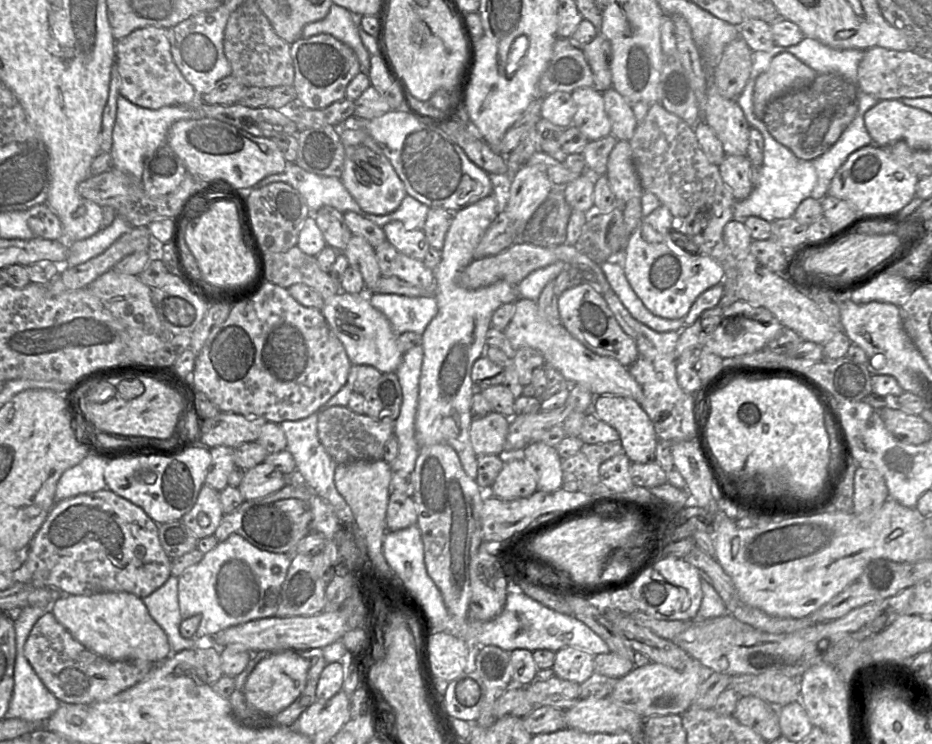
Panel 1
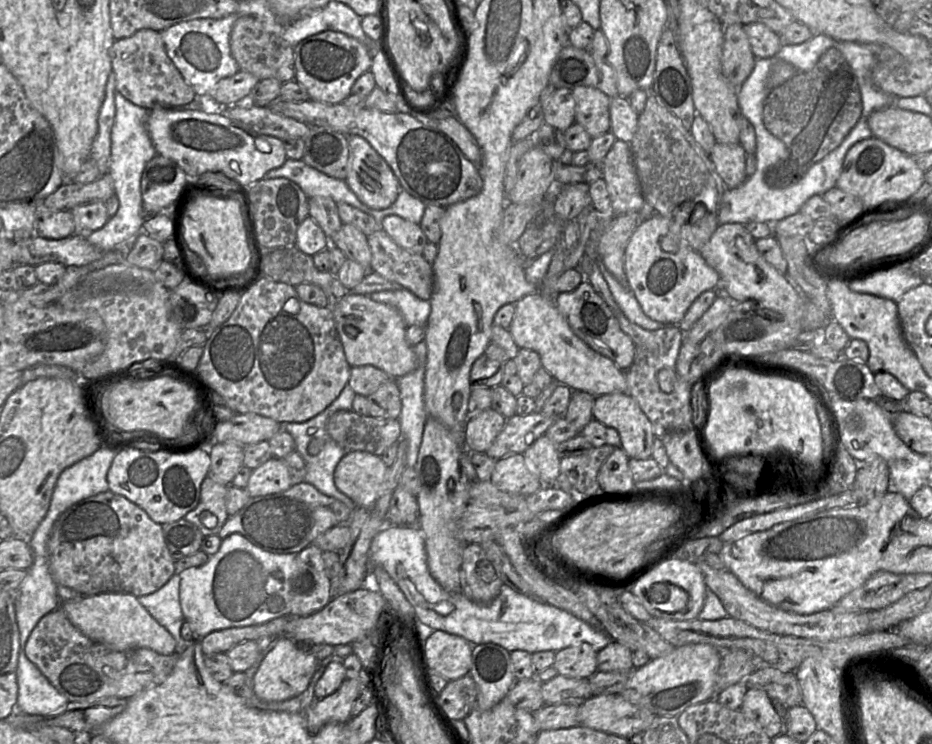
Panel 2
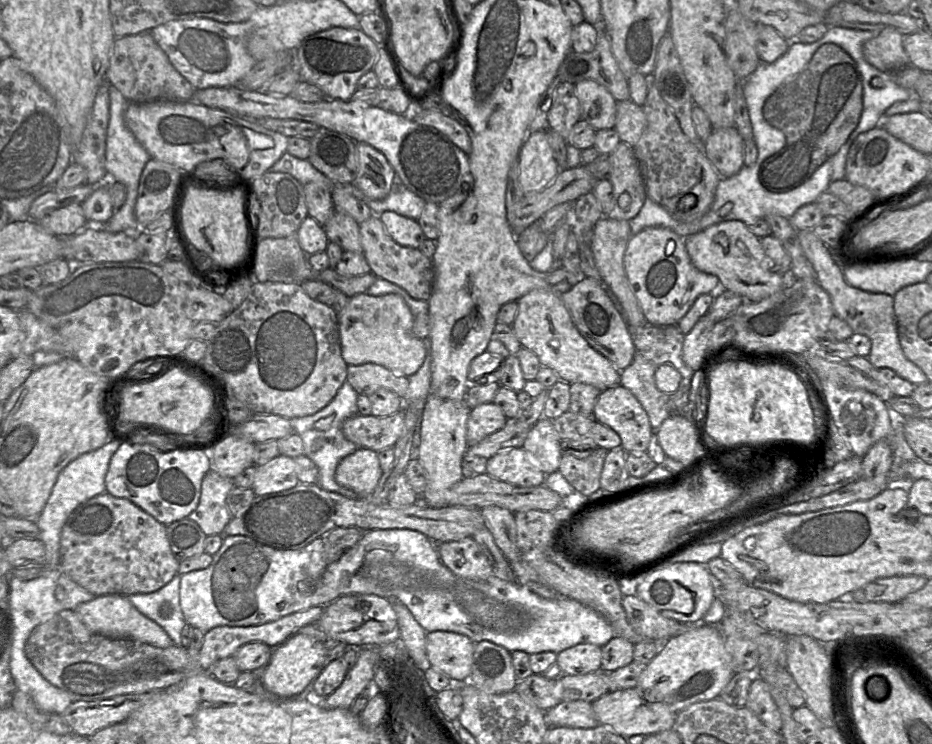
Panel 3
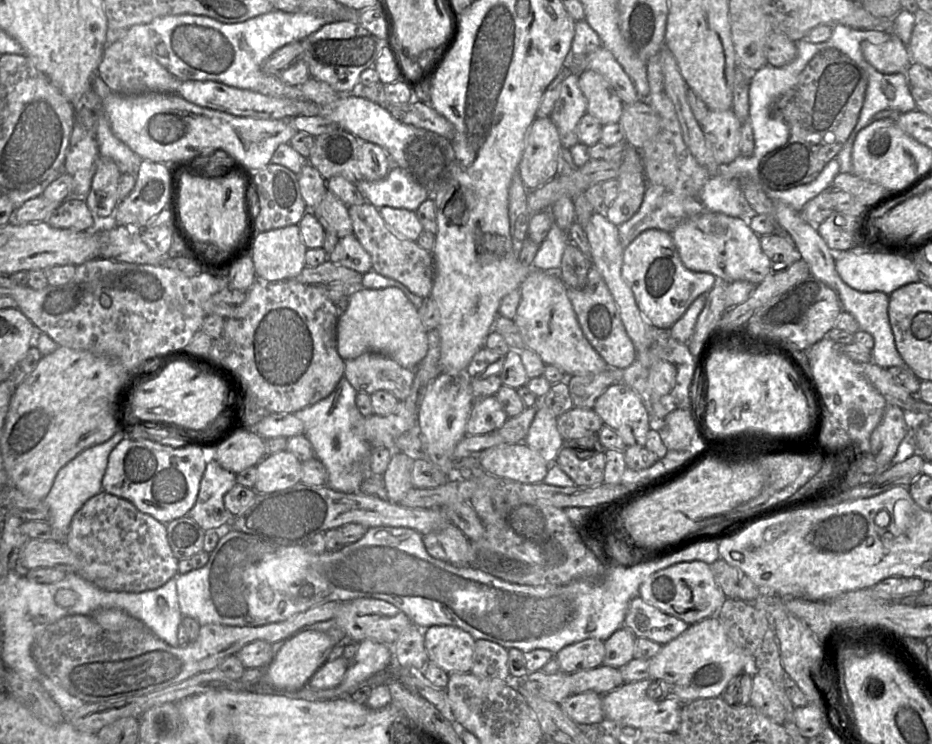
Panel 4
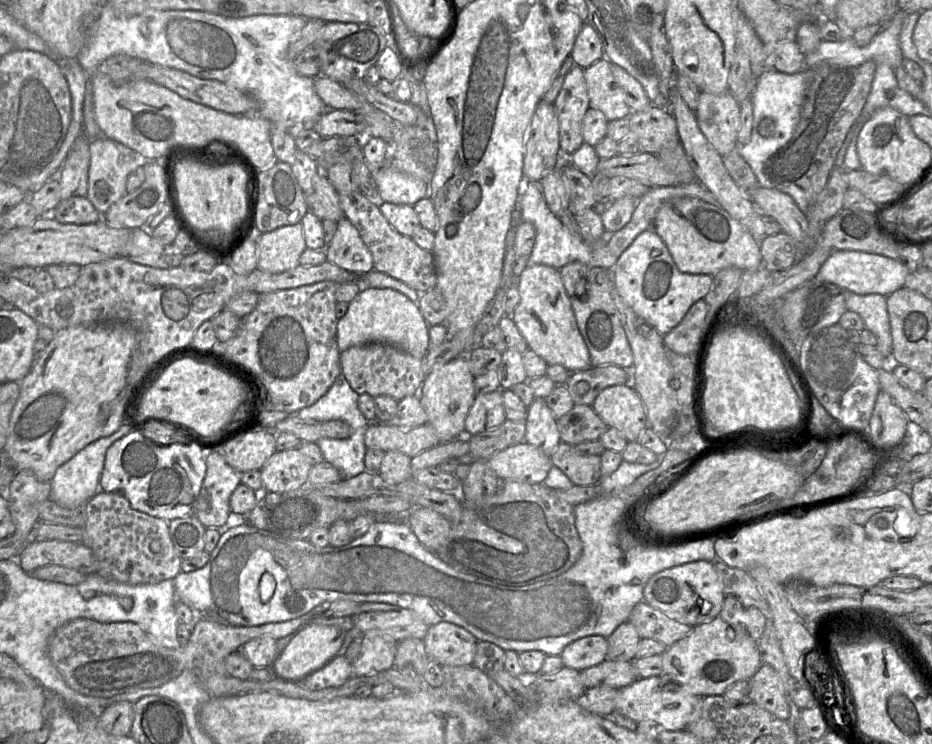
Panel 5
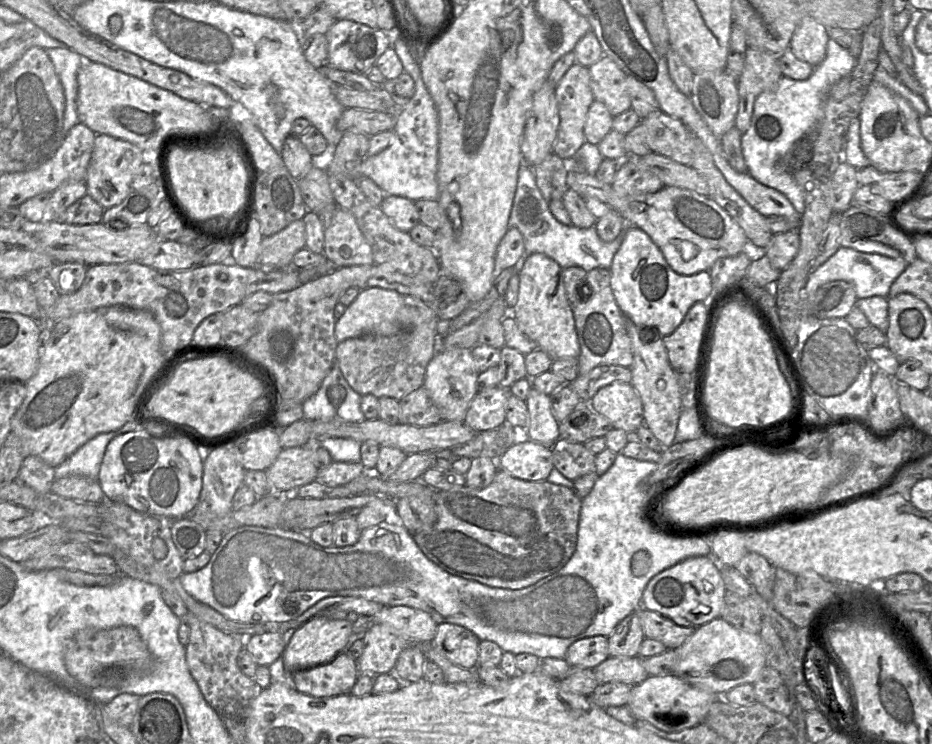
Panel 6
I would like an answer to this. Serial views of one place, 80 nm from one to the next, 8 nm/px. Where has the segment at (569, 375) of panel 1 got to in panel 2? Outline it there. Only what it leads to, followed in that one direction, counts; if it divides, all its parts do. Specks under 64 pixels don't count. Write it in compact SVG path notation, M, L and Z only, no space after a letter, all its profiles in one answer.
M533 292L515 303L515 313L508 329L516 345L535 351L540 357L541 366L553 379L559 384L567 385L572 391L585 391L595 397L603 394L627 393L624 371L574 334L557 308L555 296Z

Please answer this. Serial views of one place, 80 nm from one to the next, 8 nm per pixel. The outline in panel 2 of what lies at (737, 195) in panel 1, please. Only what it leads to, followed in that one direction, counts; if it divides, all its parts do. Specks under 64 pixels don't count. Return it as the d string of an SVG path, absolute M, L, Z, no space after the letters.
M716 143L709 153L714 167L727 189L739 187L748 177L746 152L740 143Z

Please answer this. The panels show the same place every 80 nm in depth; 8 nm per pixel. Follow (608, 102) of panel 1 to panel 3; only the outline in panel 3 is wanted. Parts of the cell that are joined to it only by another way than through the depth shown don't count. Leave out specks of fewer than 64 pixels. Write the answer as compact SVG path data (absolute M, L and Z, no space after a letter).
M631 99L617 101L614 129L622 142L634 147L640 140L646 125L647 118L642 106Z

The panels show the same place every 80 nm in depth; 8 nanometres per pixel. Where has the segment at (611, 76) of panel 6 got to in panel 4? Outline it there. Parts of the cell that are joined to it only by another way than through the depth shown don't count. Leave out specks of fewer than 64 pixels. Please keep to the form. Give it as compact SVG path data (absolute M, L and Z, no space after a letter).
M586 70L579 75L578 84L587 100L587 113L597 118L602 125L619 122L624 103L605 77L596 71Z

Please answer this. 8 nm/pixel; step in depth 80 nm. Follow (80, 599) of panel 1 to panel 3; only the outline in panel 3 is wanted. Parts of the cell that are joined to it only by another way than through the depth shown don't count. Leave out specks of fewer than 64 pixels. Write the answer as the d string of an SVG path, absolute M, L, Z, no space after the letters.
M100 595L74 610L91 631L109 638L132 638L159 648L175 645L165 630L139 612L125 595Z

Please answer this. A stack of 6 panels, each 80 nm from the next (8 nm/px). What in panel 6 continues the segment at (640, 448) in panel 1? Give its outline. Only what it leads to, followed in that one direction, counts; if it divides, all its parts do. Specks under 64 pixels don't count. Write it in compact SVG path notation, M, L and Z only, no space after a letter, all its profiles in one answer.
M613 382L602 387L589 405L604 416L614 429L621 429L631 437L644 425L643 405L631 383Z

